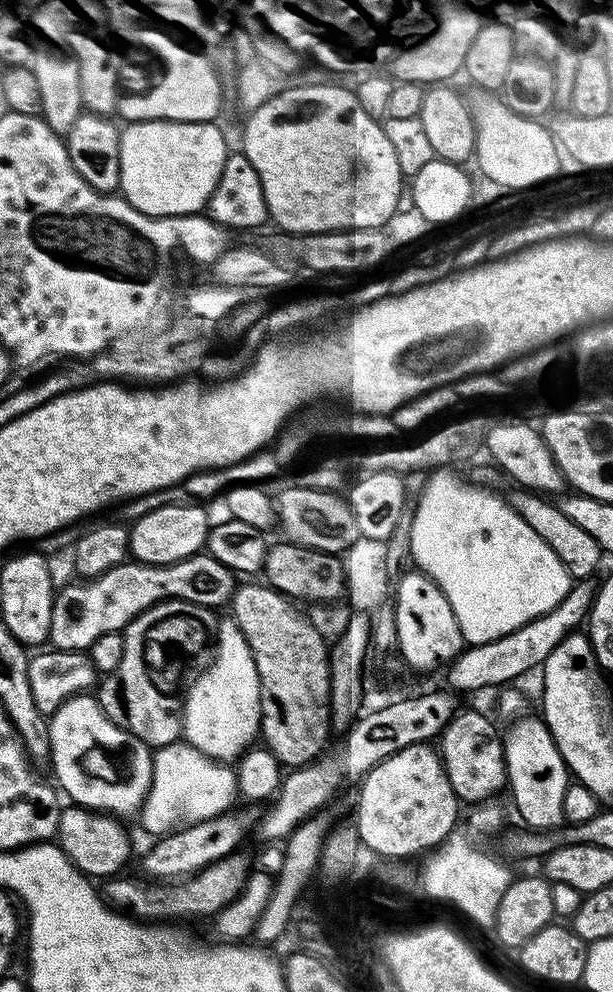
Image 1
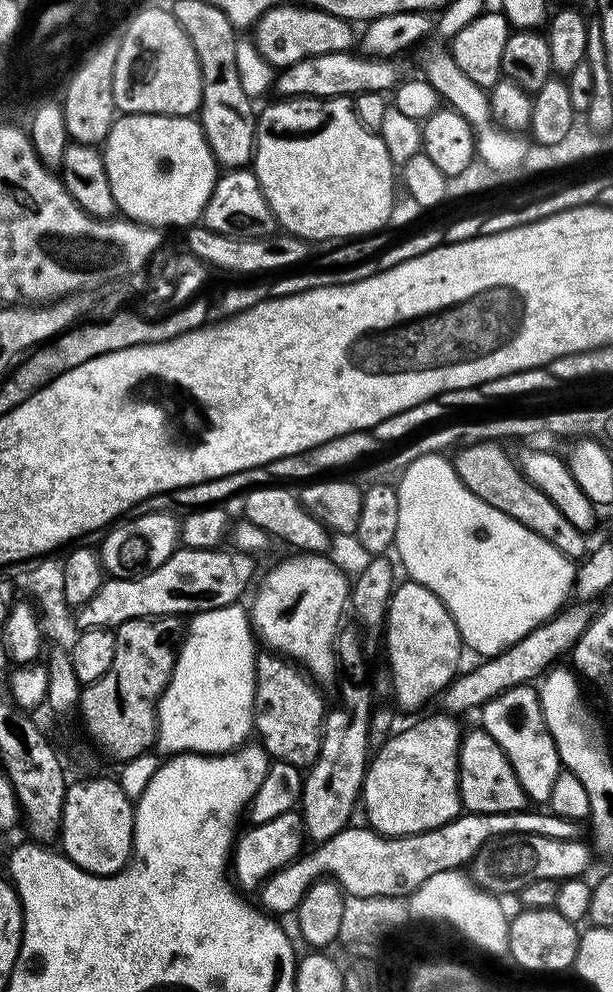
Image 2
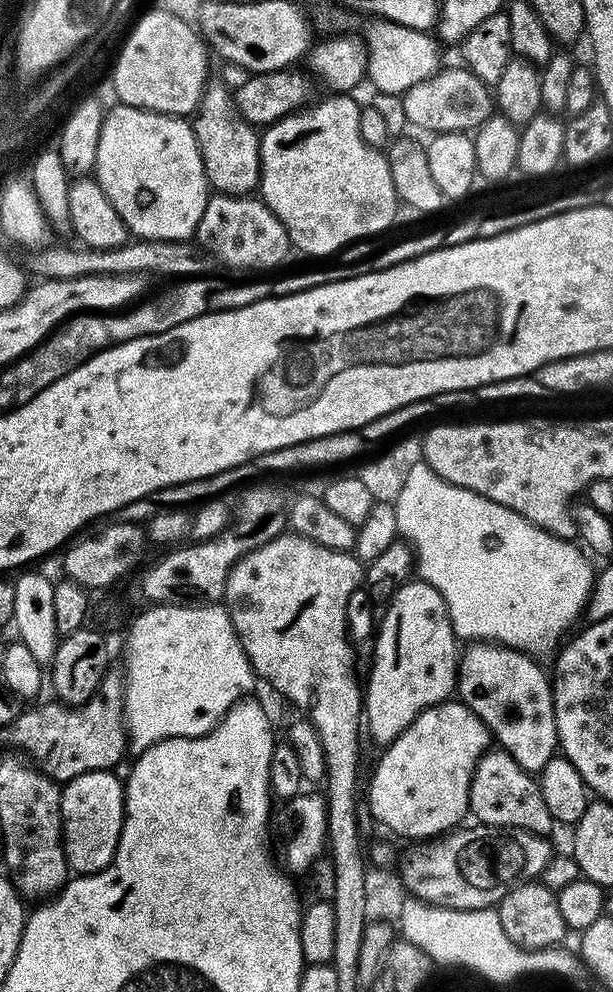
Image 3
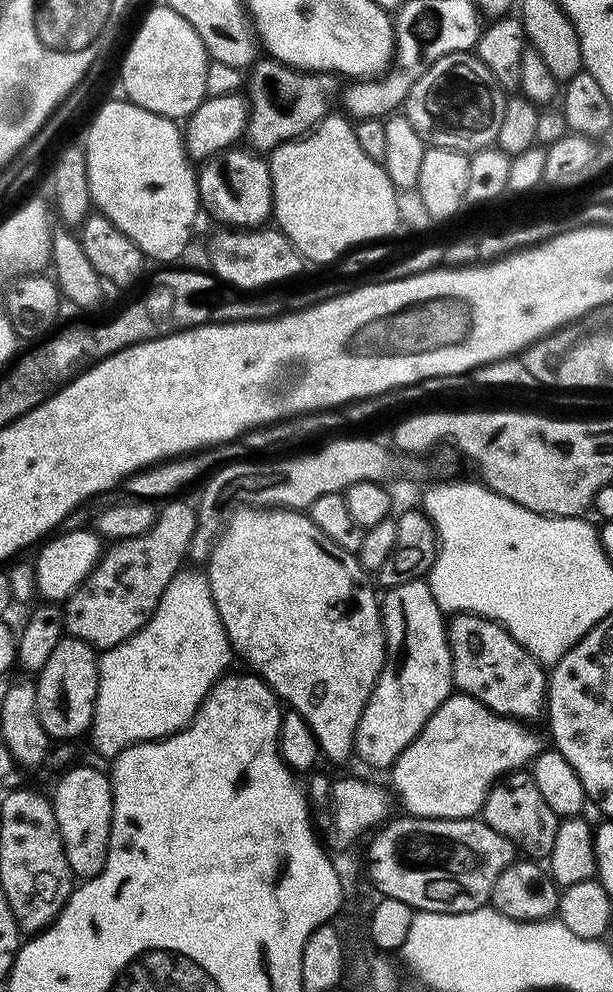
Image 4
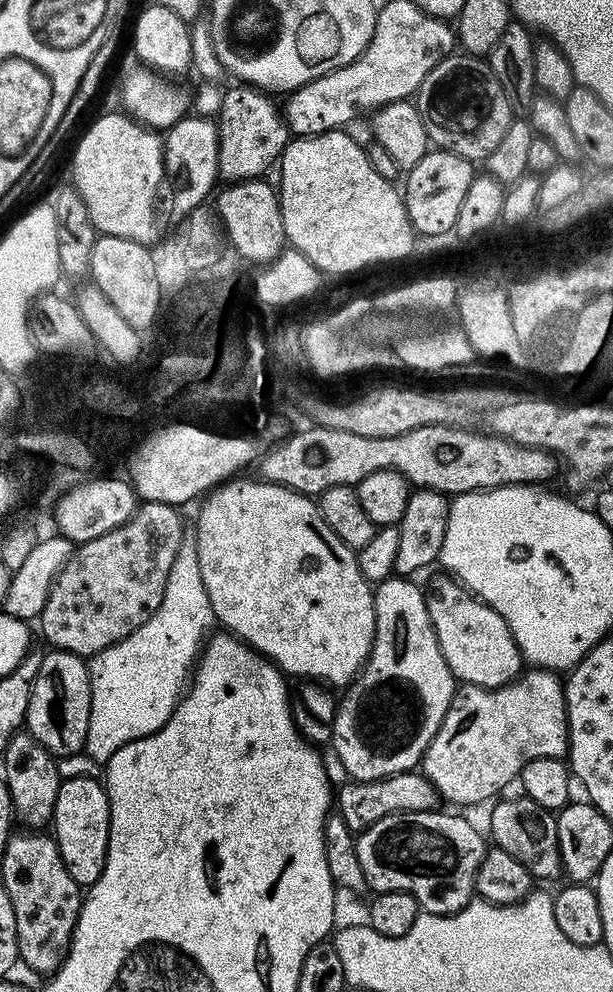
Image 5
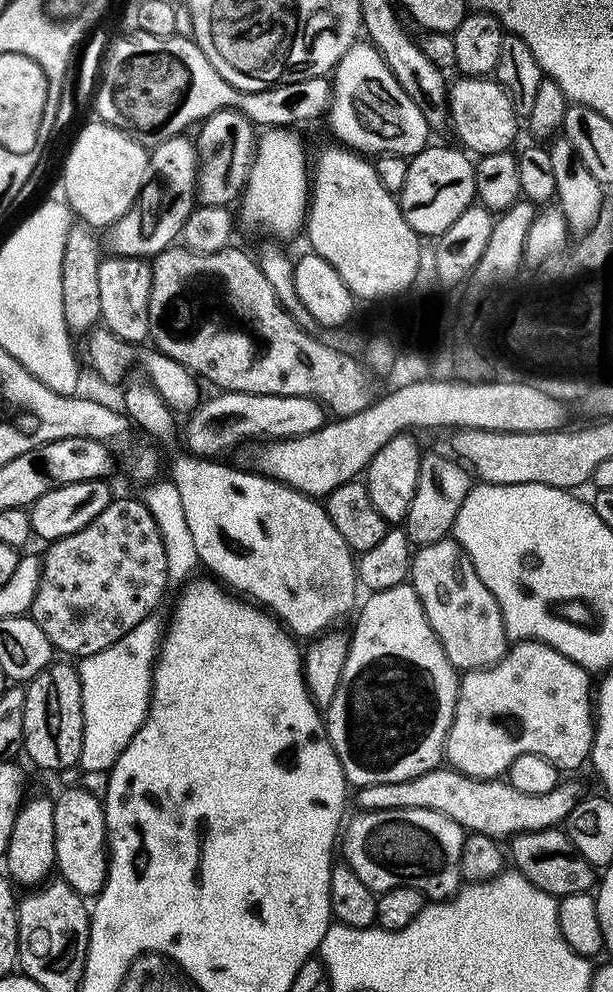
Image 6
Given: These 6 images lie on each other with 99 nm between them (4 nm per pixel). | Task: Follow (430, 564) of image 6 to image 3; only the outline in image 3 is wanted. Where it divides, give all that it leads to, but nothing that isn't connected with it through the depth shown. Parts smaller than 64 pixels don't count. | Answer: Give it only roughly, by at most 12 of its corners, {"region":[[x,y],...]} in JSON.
{"region":[[478,640],[455,691],[536,774],[557,755],[552,682],[531,655]]}

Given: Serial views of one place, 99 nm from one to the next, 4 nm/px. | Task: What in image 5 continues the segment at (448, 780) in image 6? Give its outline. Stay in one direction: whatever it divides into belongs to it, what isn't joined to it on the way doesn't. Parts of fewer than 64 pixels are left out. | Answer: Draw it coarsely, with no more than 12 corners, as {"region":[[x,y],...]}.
{"region":[[423,771],[353,781],[336,808],[353,832],[390,814],[435,809]]}

